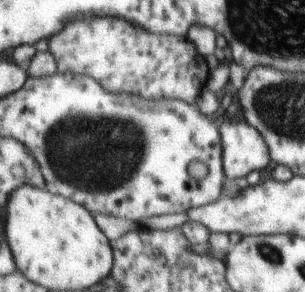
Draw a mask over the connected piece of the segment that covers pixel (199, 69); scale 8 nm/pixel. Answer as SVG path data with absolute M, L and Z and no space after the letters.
M123 18L75 20L54 36L55 38L50 39L48 46L49 50L55 54L59 73L90 76L114 95L127 92L127 94L137 94L147 100L185 100L189 104L197 104L201 96L201 88L207 82L209 66L205 64L205 58L197 52L197 46L193 42L177 42L177 40L173 42L173 38L169 36L155 38L155 34L145 32L143 28L129 24Z

